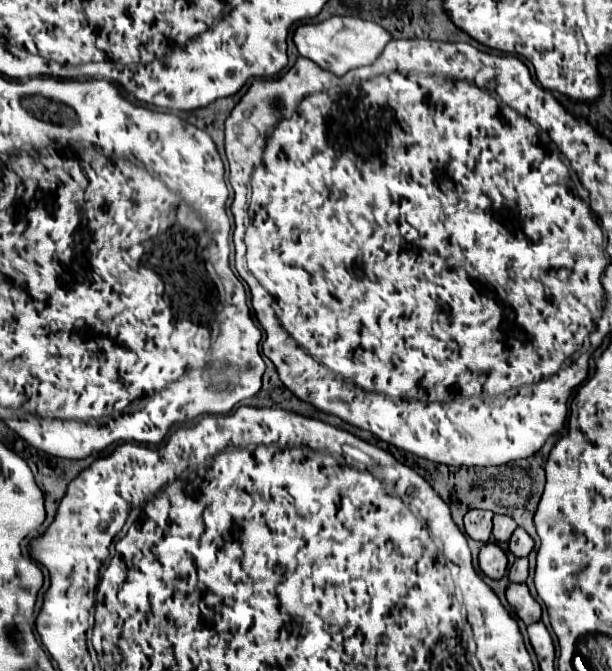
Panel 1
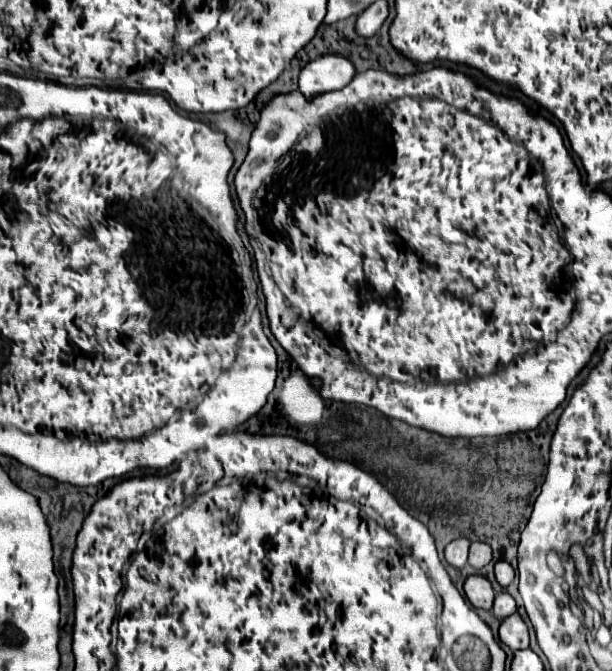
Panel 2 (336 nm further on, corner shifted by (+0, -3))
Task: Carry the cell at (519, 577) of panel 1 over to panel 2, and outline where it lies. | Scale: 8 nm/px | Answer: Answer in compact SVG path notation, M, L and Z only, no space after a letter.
M506 591L498 593L498 595L494 597L494 607L492 607L492 613L494 613L500 621L502 621L502 619L506 619L508 615L516 613L516 603L514 603L514 599L512 599Z

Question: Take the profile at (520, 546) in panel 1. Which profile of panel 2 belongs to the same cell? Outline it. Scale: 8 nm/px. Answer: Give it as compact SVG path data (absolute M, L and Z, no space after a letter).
M498 561L494 567L494 575L496 575L496 581L500 587L508 587L514 579L514 569L506 561Z

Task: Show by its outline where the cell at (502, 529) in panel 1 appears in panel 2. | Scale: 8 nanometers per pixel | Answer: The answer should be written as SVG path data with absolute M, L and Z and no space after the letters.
M472 543L470 545L470 555L468 555L468 565L474 569L482 569L484 565L488 565L492 561L492 549L486 543Z

